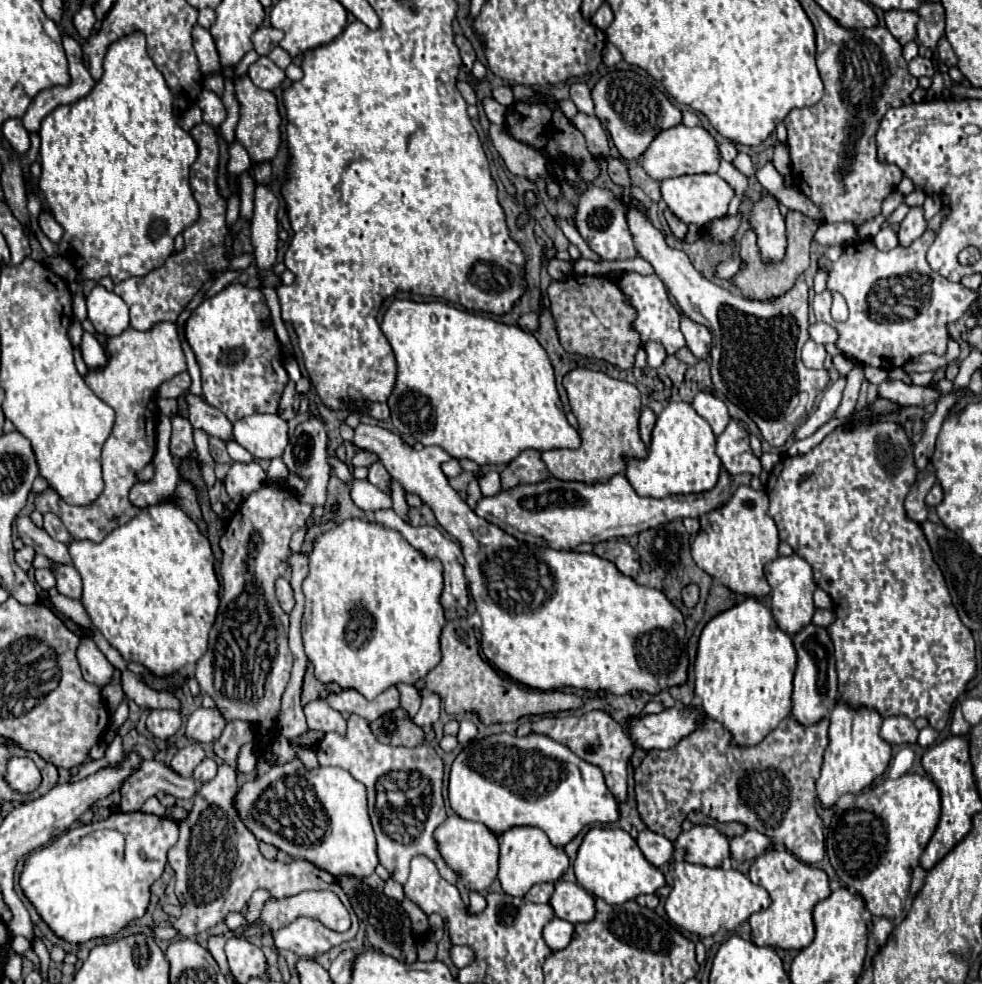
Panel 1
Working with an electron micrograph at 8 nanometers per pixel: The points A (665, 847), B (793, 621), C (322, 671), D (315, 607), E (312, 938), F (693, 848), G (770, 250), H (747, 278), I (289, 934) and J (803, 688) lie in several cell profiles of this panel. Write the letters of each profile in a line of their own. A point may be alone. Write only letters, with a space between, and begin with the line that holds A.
A
B
C D
E I
F
G
H
J

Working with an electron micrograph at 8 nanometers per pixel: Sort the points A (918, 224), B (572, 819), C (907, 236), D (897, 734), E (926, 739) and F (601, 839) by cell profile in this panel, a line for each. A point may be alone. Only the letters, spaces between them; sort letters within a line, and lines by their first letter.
A C
B
D
E
F

